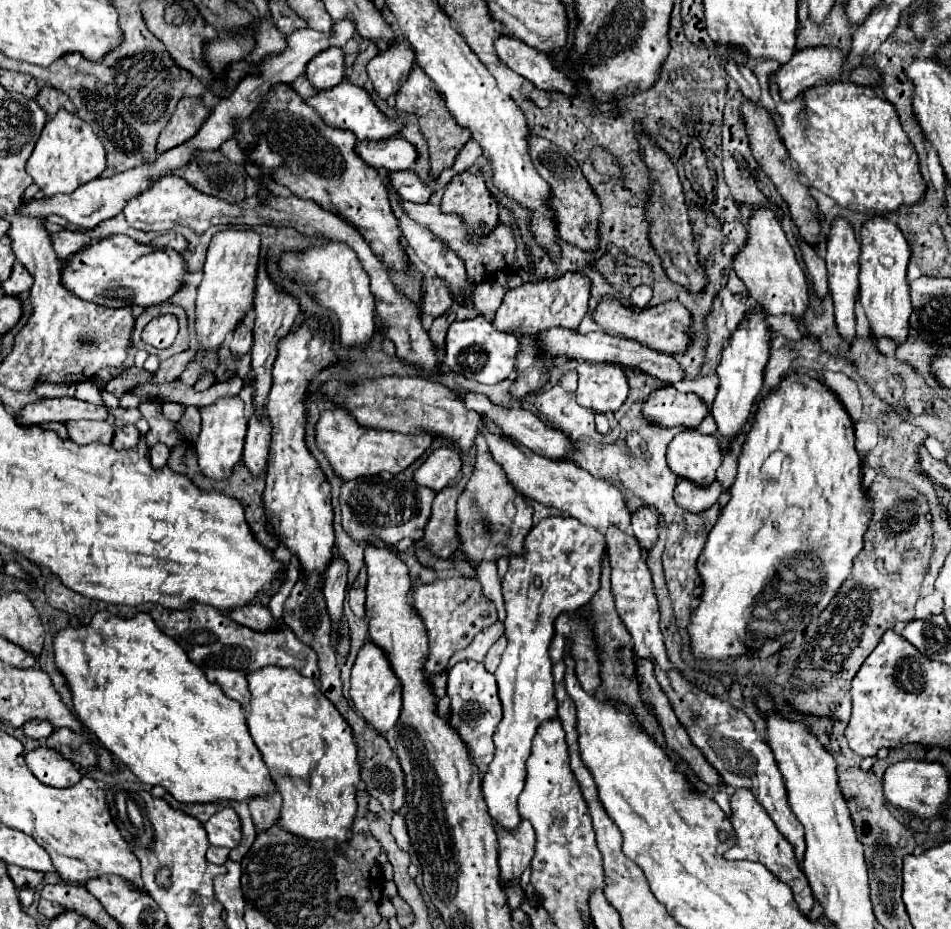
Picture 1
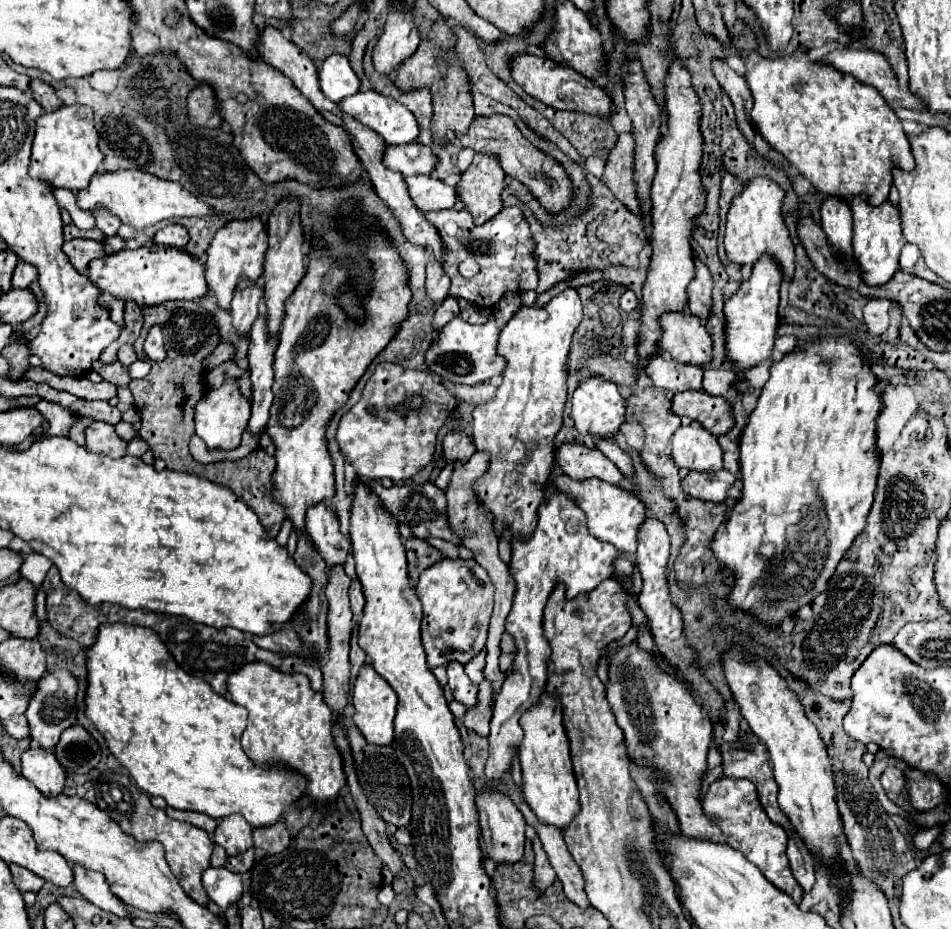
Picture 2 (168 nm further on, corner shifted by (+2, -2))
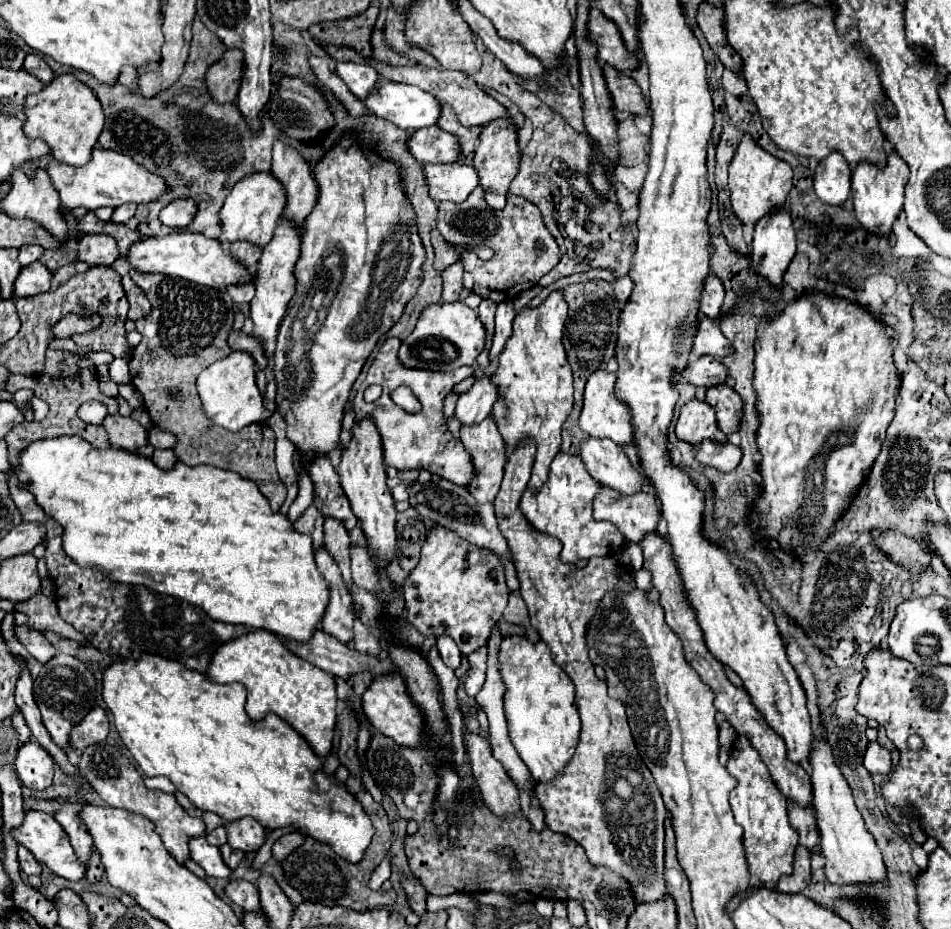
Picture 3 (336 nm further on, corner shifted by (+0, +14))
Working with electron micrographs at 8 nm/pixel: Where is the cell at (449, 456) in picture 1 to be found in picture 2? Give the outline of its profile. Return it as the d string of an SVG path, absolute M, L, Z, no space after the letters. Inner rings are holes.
M452 430L446 434L444 438L444 454L446 454L446 462L464 462L468 460L474 452L476 452L476 446L474 446L474 440L470 440L464 430Z

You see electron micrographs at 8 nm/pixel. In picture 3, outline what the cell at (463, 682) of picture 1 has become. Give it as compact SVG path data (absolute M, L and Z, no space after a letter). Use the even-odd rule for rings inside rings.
M440 636L436 640L436 646L438 646L438 652L440 652L444 664L450 666L452 670L458 670L462 664L462 654L460 654L458 646L454 644L454 640L450 640L448 636Z

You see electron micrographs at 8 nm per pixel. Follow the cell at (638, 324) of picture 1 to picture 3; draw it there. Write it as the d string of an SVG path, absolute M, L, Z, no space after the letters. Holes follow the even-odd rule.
M698 314L698 330L694 336L690 360L696 360L704 354L714 356L714 358L722 358L722 356L728 356L730 352L732 352L732 348L730 348L728 340L722 336L718 324L714 324L704 314Z

